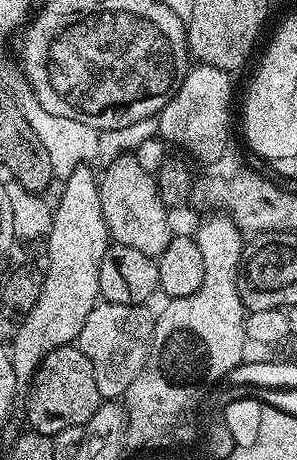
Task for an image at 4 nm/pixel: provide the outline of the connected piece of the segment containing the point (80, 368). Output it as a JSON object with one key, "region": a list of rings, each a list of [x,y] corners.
{"region":[[[74,344],[49,351],[31,376],[27,389],[27,425],[50,437],[67,427],[84,426],[101,403],[89,359]]]}

